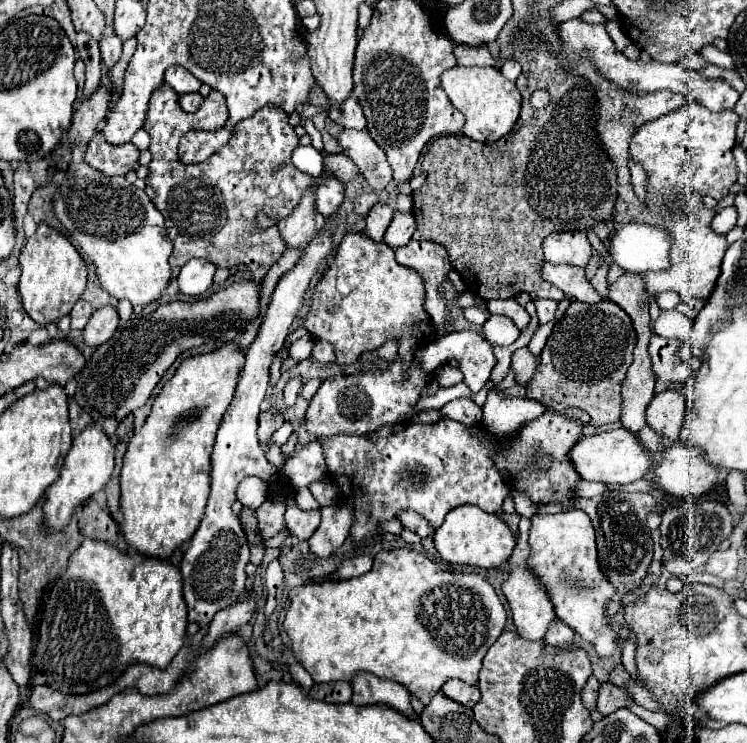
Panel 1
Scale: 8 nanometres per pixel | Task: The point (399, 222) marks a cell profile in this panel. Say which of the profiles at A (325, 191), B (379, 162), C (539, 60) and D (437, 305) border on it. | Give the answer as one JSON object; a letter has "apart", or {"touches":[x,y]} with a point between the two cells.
{"A":"apart","B":"apart","C":{"touches":[415,225]},"D":{"touches":[404,245]}}

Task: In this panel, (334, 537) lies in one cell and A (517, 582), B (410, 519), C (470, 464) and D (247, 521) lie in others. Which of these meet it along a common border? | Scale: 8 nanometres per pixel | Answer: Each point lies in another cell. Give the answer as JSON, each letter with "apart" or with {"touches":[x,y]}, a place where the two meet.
{"A":"apart","B":"apart","C":{"touches":[352,512]},"D":"apart"}

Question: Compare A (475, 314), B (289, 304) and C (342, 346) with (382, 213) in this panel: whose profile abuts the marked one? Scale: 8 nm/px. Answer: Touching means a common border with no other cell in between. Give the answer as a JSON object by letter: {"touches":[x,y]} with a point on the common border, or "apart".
{"A":"apart","B":"apart","C":{"touches":[372,239]}}

